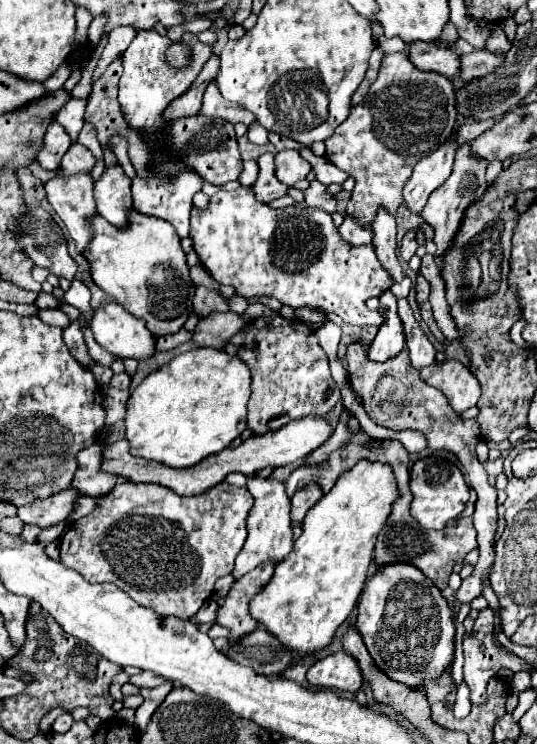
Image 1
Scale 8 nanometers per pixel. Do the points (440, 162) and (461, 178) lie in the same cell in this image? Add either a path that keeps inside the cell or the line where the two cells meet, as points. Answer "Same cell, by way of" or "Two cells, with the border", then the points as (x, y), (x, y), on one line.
Two cells, with the border (421, 213), (431, 192), (441, 186), (441, 184), (444, 184), (452, 174), (457, 150), (460, 147)

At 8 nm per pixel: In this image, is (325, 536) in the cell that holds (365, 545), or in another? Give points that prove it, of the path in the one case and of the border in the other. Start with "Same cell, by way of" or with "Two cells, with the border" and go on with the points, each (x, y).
Same cell, by way of (345, 542)

